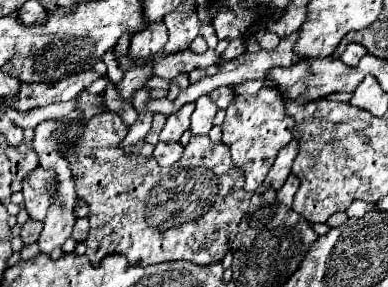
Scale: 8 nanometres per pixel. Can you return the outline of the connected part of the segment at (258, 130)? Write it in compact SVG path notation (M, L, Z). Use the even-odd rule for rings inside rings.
M261 88L255 96L235 96L235 100L225 110L225 122L223 122L223 144L229 146L233 164L239 172L245 176L243 190L253 192L261 186L267 170L271 168L271 162L275 160L275 154L291 142L291 128L293 118L287 116L283 108L283 96L275 88Z

